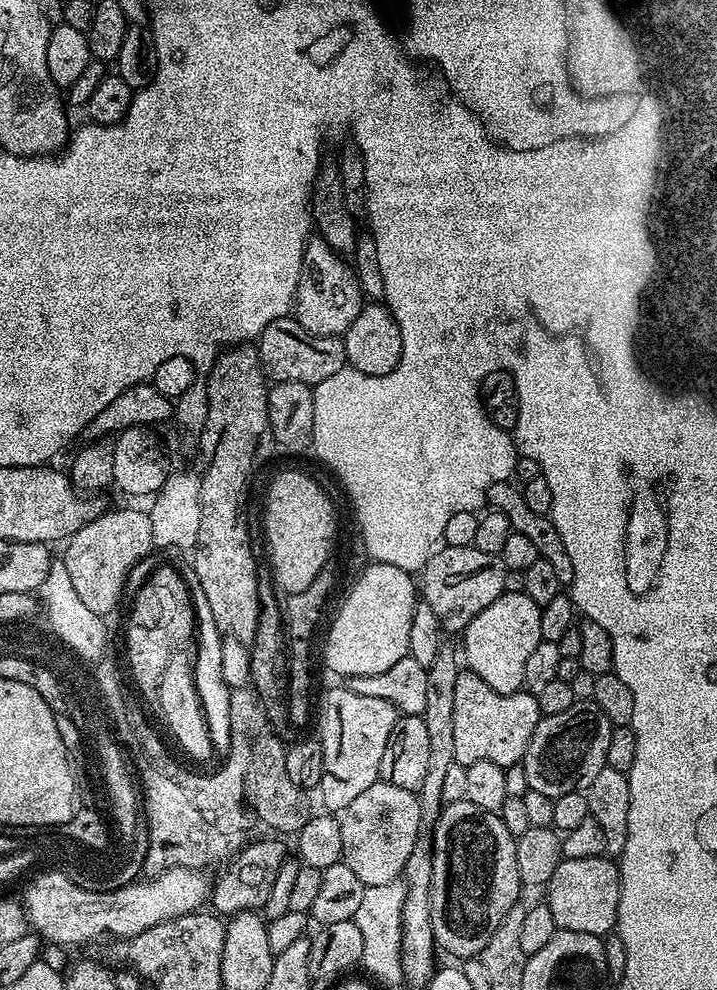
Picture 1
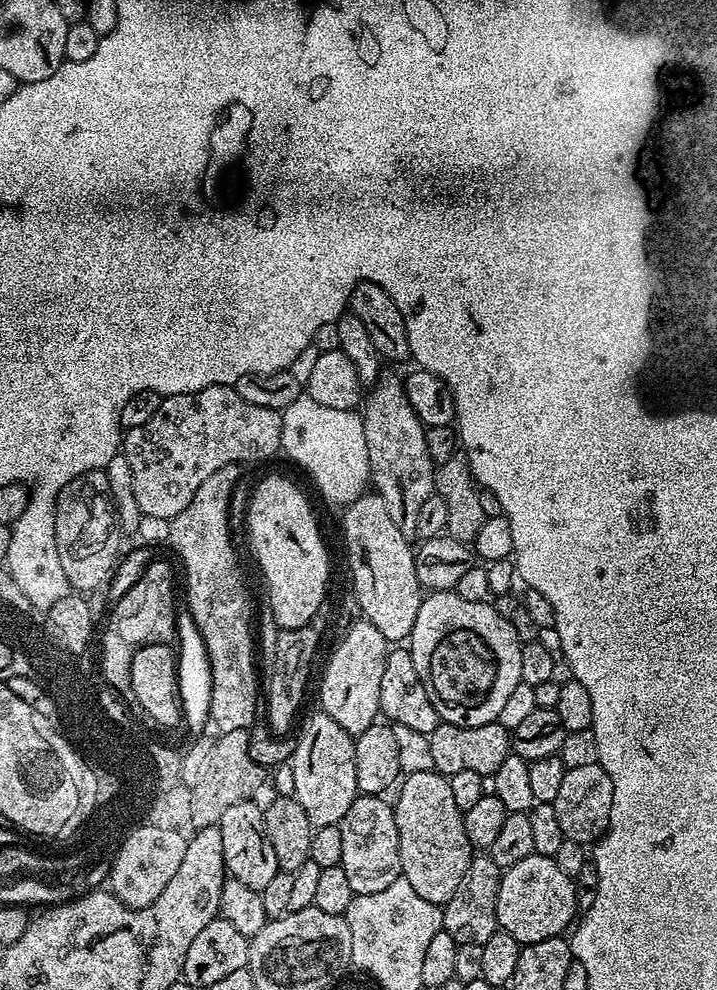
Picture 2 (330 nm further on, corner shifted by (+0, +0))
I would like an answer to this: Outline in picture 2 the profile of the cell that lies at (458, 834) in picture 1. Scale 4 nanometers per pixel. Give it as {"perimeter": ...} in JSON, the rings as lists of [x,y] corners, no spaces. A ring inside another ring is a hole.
{"perimeter":[[[438,771],[409,772],[399,788],[400,797],[394,800],[394,811],[402,878],[410,882],[410,886],[414,886],[414,891],[426,898],[426,902],[443,906],[468,879],[474,859],[474,849],[464,825],[464,813],[460,811],[458,802],[454,802],[448,777]]]}

